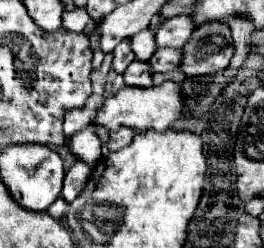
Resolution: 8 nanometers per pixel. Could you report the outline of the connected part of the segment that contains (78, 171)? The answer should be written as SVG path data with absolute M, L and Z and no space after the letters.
M75 161L75 165L69 169L69 173L65 175L65 181L63 181L63 191L61 191L61 197L71 203L79 197L79 193L83 191L87 179L91 175L91 167L83 165L81 161Z

